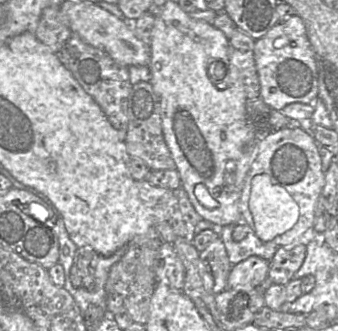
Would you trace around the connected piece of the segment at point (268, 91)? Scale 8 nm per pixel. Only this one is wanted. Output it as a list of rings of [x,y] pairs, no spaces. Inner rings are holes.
[[[300,16],[278,22],[263,37],[255,40],[254,59],[260,98],[270,107],[280,111],[291,103],[309,104],[319,99],[315,54]]]

